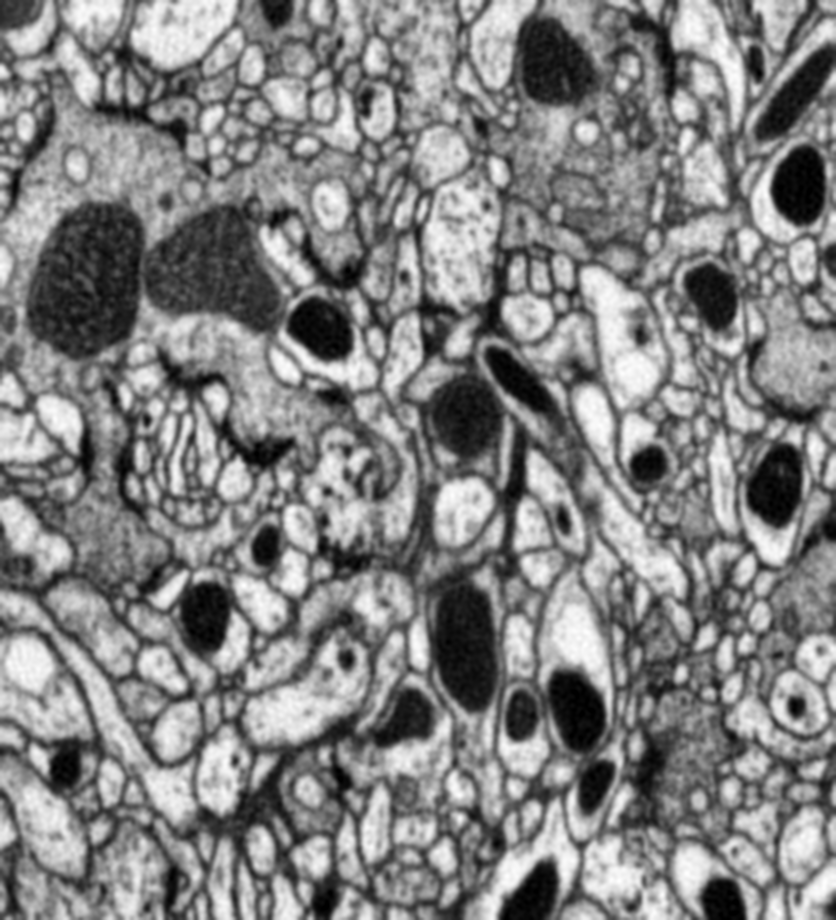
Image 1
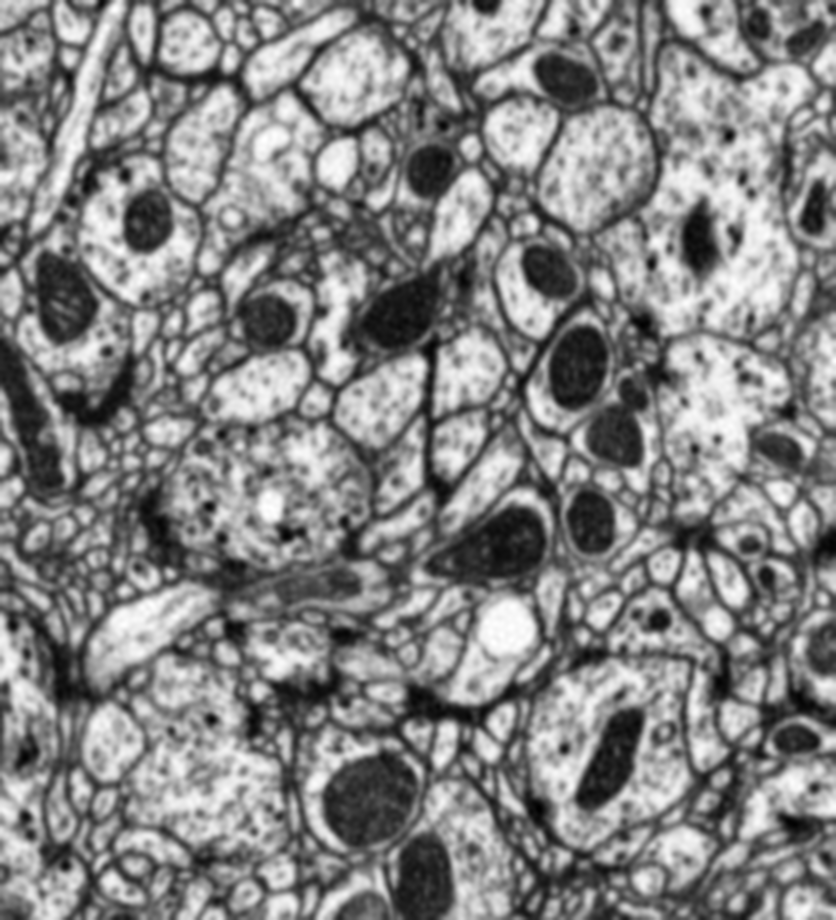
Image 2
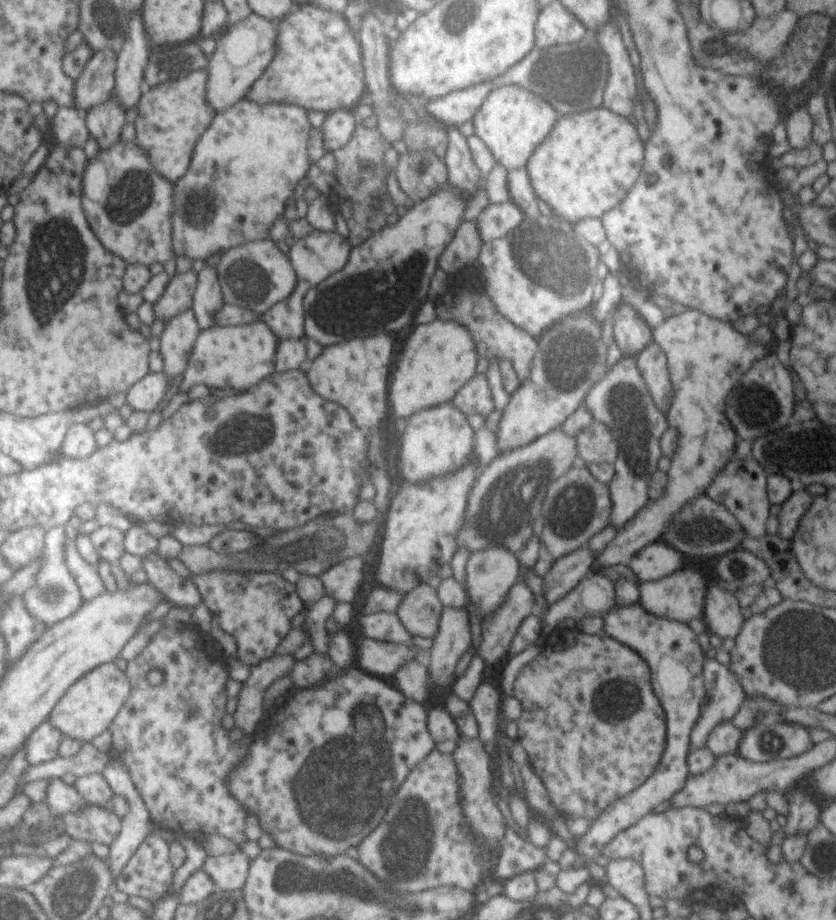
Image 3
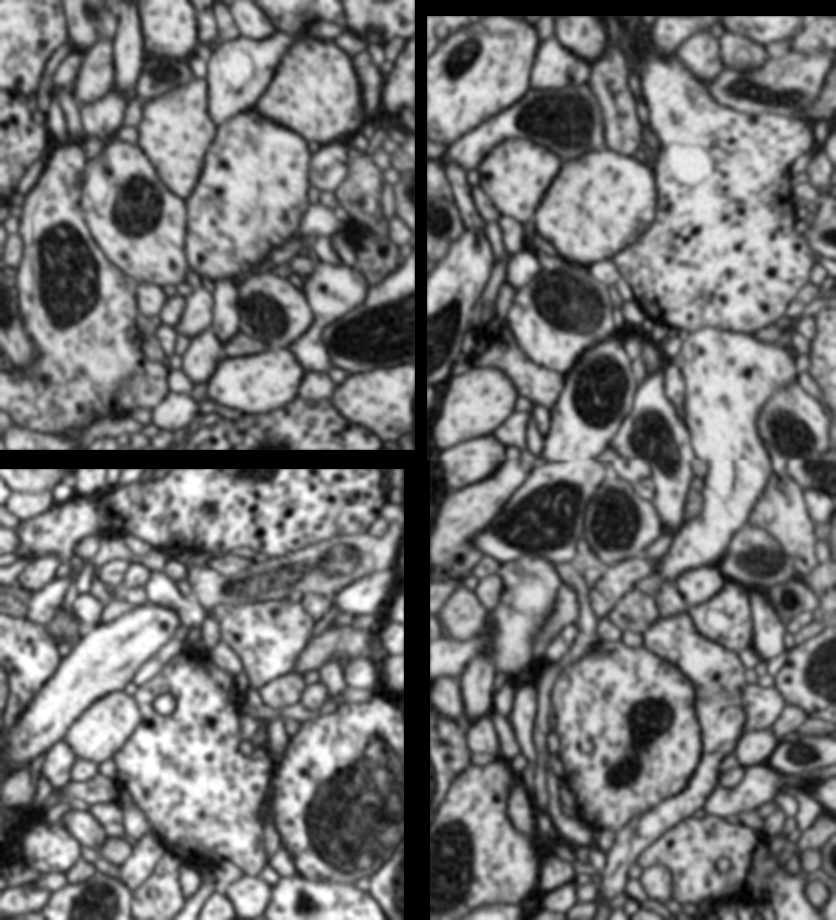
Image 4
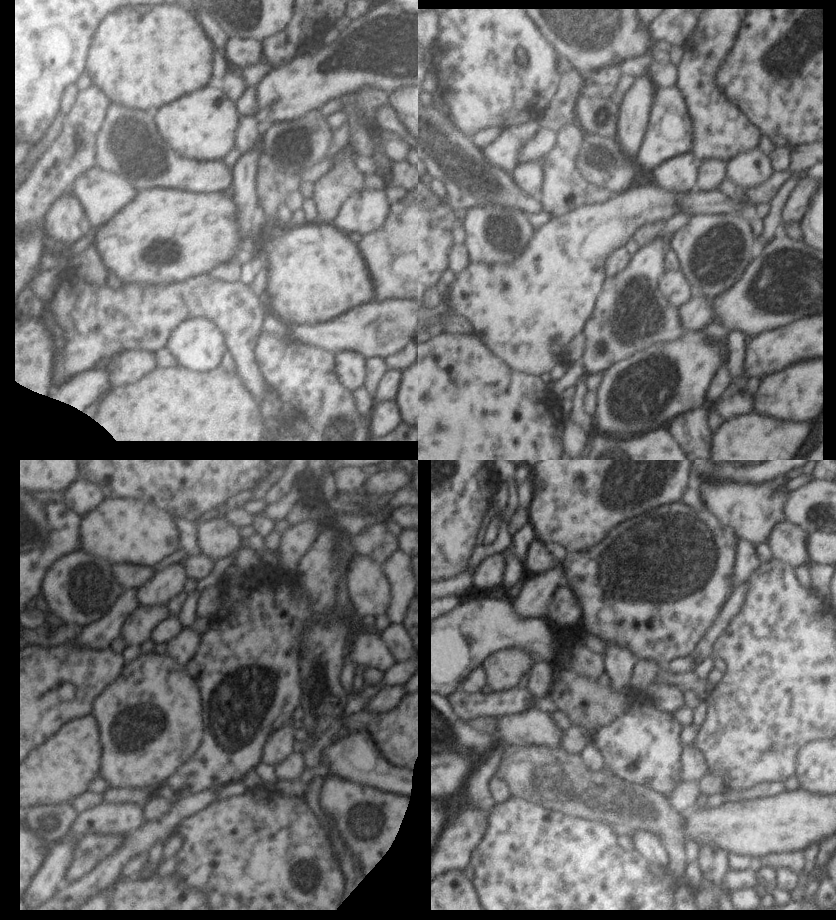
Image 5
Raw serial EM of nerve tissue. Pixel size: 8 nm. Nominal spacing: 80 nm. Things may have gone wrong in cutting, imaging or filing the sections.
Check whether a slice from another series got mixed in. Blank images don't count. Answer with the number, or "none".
1

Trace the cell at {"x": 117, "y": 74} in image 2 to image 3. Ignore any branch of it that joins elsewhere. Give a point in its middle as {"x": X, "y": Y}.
{"x": 93, "y": 87}

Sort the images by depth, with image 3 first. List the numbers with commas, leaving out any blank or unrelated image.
3, 4, 5, 2

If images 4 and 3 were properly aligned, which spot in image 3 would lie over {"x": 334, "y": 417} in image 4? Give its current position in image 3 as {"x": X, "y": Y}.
{"x": 309, "y": 393}

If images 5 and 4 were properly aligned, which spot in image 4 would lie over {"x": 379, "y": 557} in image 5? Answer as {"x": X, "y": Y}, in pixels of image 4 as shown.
{"x": 15, "y": 492}

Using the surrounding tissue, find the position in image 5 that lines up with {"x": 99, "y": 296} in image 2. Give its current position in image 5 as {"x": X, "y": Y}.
{"x": 208, "y": 695}

